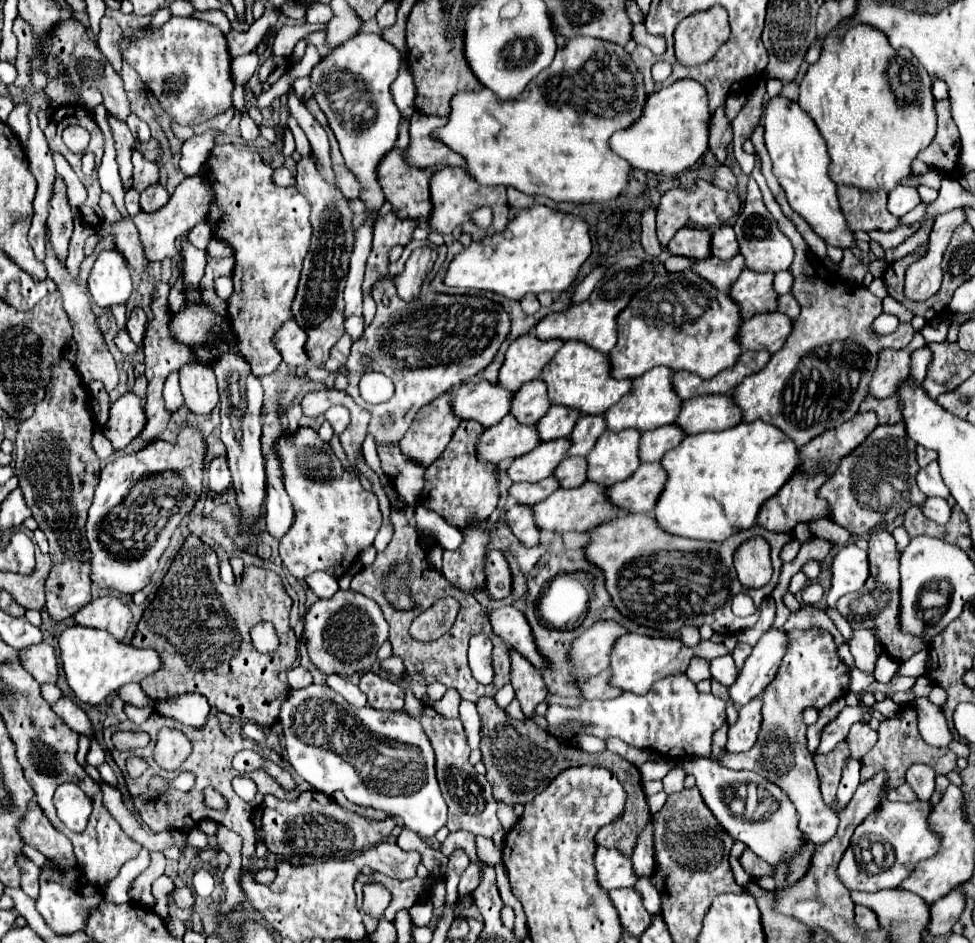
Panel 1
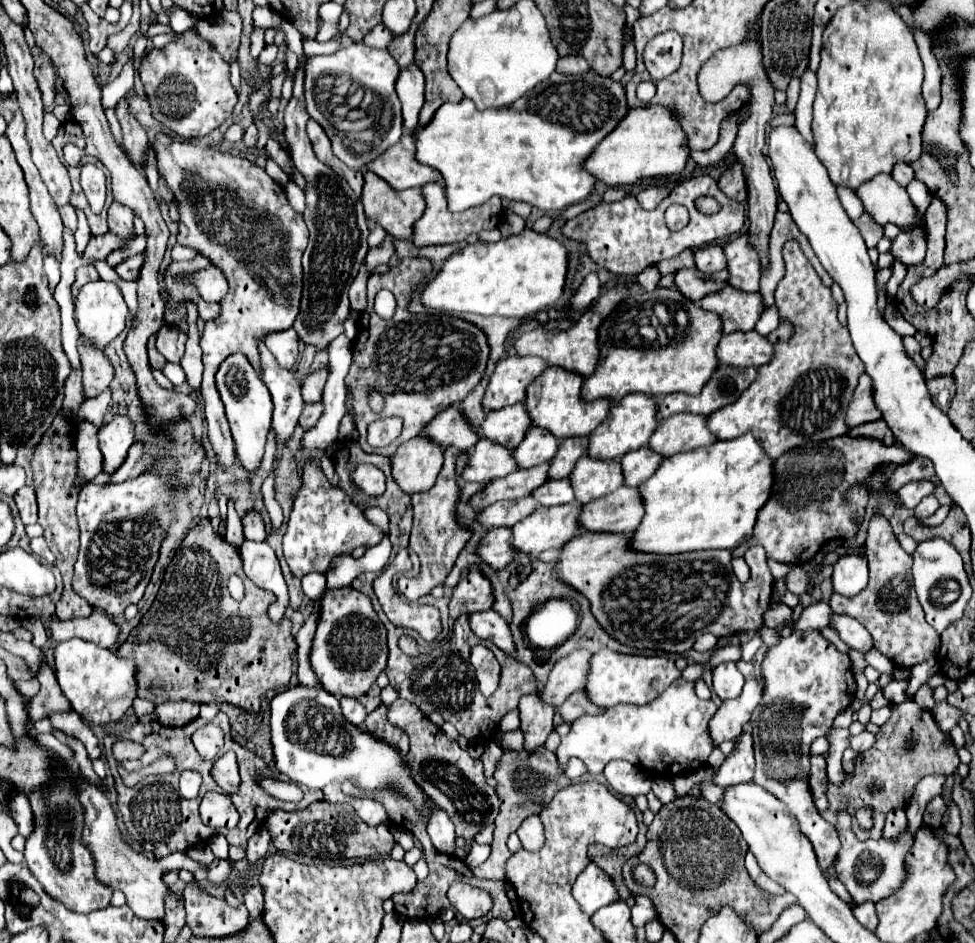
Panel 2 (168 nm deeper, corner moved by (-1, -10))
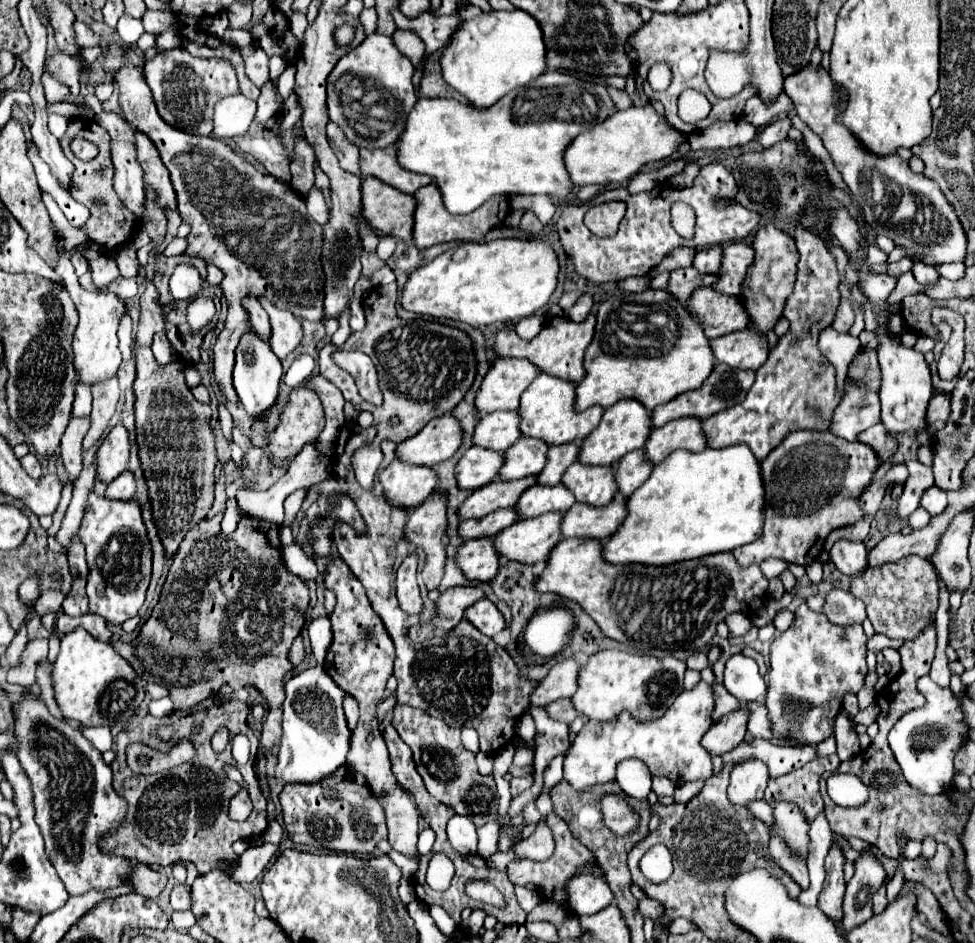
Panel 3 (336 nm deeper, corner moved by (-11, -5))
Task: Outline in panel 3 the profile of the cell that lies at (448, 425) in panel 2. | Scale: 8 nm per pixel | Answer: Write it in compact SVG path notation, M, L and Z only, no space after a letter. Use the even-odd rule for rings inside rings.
M449 412L427 424L419 436L405 440L397 446L397 456L409 464L435 466L451 458L463 442L463 428Z

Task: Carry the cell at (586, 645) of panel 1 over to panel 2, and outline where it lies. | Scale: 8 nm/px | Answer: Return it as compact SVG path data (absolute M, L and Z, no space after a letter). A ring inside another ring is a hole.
M577 649L567 657L561 657L549 673L545 687L539 691L539 699L549 705L561 705L571 693L585 687L591 655L585 649Z

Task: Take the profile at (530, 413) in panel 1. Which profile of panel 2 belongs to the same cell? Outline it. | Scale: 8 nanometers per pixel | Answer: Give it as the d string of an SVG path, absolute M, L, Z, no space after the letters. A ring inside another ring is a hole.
M515 403L511 407L489 411L485 421L481 423L481 435L503 447L515 449L523 441L525 431L529 427L531 427L531 421L525 405Z

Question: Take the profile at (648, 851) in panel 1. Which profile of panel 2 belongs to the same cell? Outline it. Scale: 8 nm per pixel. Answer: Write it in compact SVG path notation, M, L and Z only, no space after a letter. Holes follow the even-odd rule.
M637 895L635 897L635 905L631 907L633 925L635 927L645 927L653 919L657 919L657 913L655 913L655 907L653 907L651 899L645 897L645 895Z

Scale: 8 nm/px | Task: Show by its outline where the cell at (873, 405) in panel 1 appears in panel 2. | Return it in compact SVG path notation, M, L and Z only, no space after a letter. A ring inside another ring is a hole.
M873 421L873 423L865 423L865 425L859 425L855 429L849 431L851 437L873 437L873 439L879 439L883 445L893 445L895 439L893 439L893 433L891 429L887 429L885 421Z

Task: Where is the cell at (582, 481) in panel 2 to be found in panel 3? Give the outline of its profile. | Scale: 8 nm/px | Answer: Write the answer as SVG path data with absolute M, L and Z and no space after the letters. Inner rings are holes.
M575 462L567 468L561 480L577 498L589 506L607 506L617 494L617 480L613 466L591 466Z

